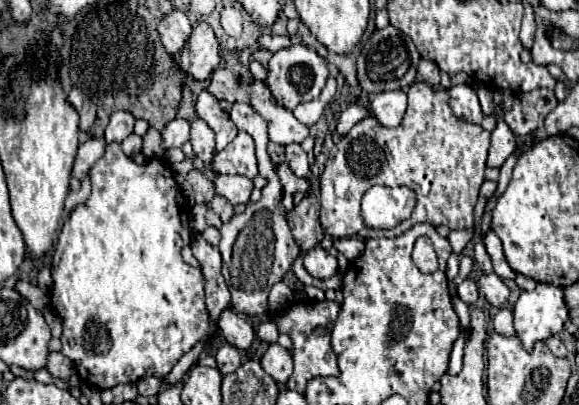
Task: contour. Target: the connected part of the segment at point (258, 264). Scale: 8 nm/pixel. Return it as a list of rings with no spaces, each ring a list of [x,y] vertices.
[[[233,103],[229,117],[237,127],[245,129],[253,137],[259,175],[267,179],[267,185],[263,187],[263,197],[257,203],[247,203],[247,209],[241,215],[235,215],[231,221],[223,223],[223,227],[219,229],[221,233],[219,251],[223,257],[221,273],[231,291],[231,307],[237,313],[255,317],[255,315],[265,315],[269,311],[267,307],[269,289],[273,287],[273,283],[281,281],[283,275],[291,269],[293,261],[299,255],[299,247],[293,241],[293,235],[287,223],[287,211],[281,203],[283,187],[277,175],[277,167],[267,151],[267,145],[269,145],[267,121],[247,103]]]

